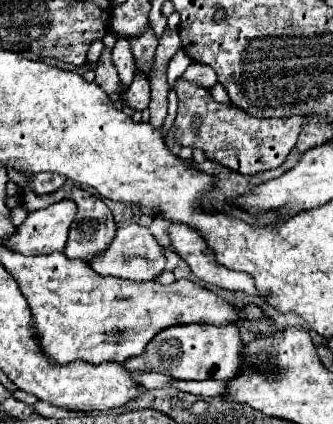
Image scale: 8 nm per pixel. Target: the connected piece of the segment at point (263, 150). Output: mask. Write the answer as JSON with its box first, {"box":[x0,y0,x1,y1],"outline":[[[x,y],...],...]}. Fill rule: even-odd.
{"box":[175,80,303,174],"outline":[[[187,80],[175,82],[175,92],[179,100],[179,110],[175,118],[177,140],[181,146],[201,148],[209,160],[221,162],[223,166],[237,170],[241,174],[259,174],[271,168],[277,168],[293,150],[299,130],[303,128],[303,118],[253,118],[247,112],[235,108],[233,104],[219,104],[211,98],[209,92],[191,84]],[[199,116],[199,132],[191,130],[191,120]]]}

